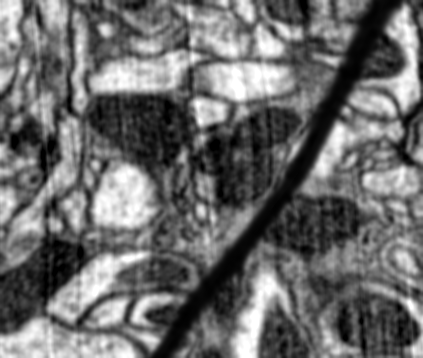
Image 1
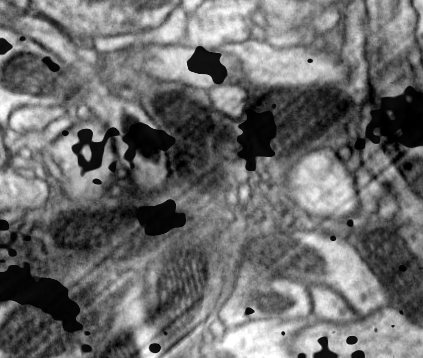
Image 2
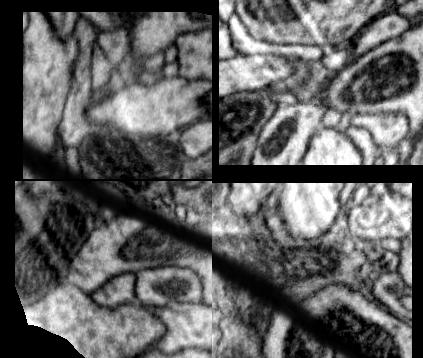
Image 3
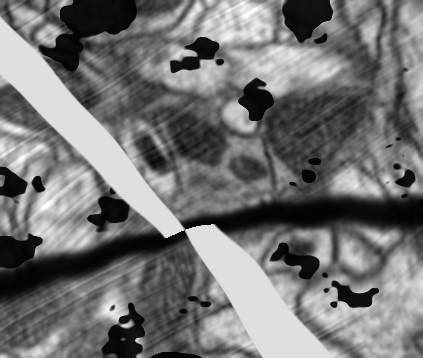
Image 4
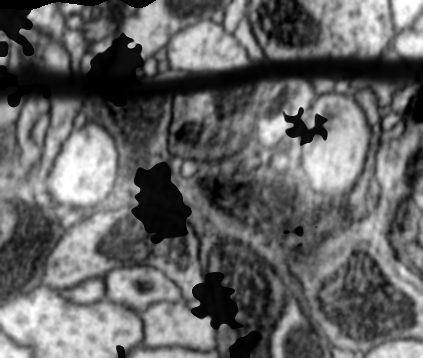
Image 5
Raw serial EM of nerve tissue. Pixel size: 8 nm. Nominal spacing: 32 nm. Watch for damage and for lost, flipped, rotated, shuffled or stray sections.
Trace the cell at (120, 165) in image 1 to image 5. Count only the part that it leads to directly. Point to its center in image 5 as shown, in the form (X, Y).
(86, 171)

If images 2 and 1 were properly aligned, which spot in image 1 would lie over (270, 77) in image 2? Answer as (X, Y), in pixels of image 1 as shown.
(162, 85)

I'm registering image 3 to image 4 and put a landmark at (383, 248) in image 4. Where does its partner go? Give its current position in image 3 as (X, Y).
(89, 289)

